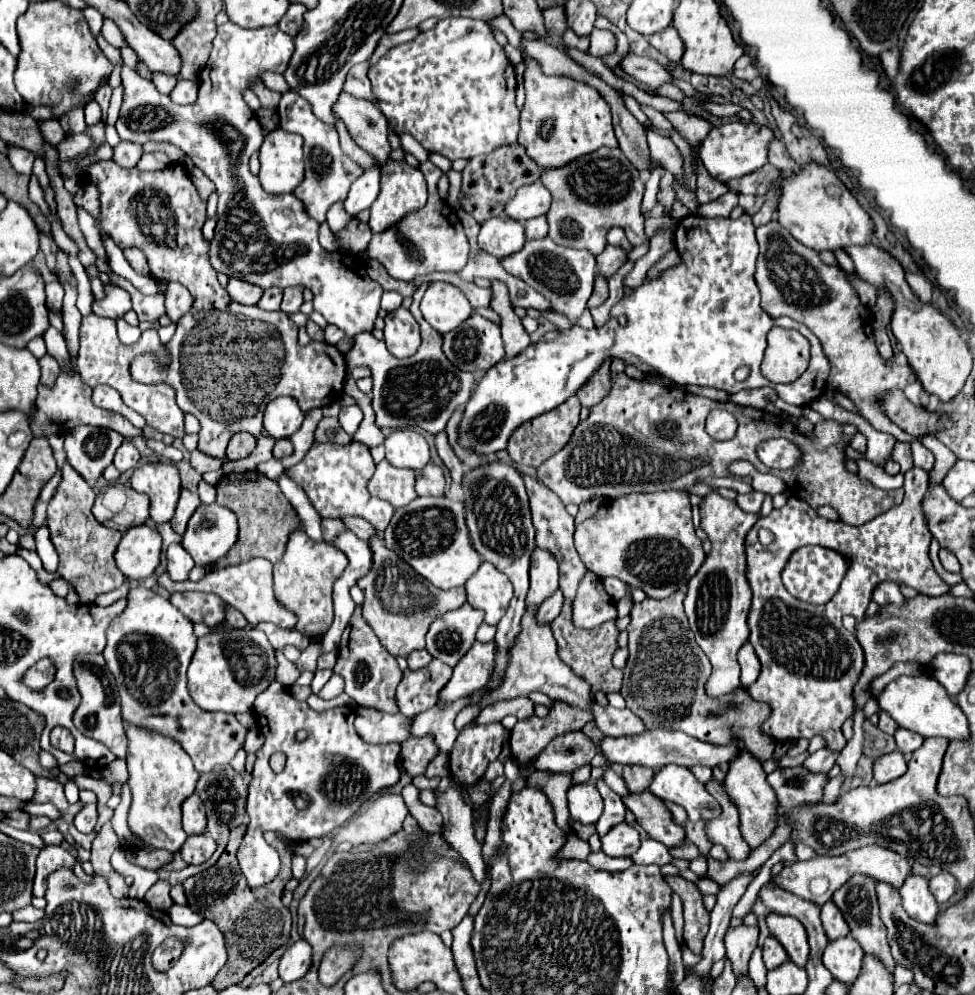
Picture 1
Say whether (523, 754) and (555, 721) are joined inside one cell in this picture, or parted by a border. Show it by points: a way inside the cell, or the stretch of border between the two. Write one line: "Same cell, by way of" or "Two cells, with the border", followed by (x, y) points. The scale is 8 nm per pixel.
Same cell, by way of (539, 741)

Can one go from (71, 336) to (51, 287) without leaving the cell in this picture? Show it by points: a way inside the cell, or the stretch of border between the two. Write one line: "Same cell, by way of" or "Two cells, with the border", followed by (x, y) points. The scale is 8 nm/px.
Two cells, with the border (59, 279), (60, 284), (62, 284), (62, 286), (64, 287), (65, 292), (61, 311)

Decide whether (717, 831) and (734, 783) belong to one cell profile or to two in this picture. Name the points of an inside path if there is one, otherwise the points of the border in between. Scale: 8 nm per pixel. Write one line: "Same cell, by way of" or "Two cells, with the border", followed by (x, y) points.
Two cells, with the border (723, 784), (724, 790), (739, 810), (741, 833), (744, 840), (749, 844), (750, 850)

